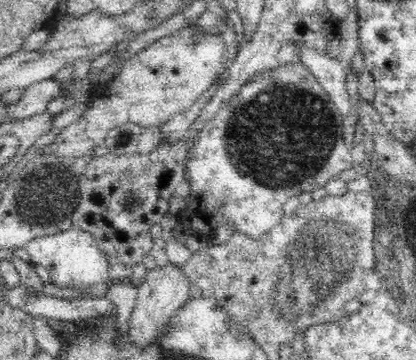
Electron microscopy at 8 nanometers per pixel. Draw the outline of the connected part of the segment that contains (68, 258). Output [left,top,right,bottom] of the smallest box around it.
[26,229,112,289]

